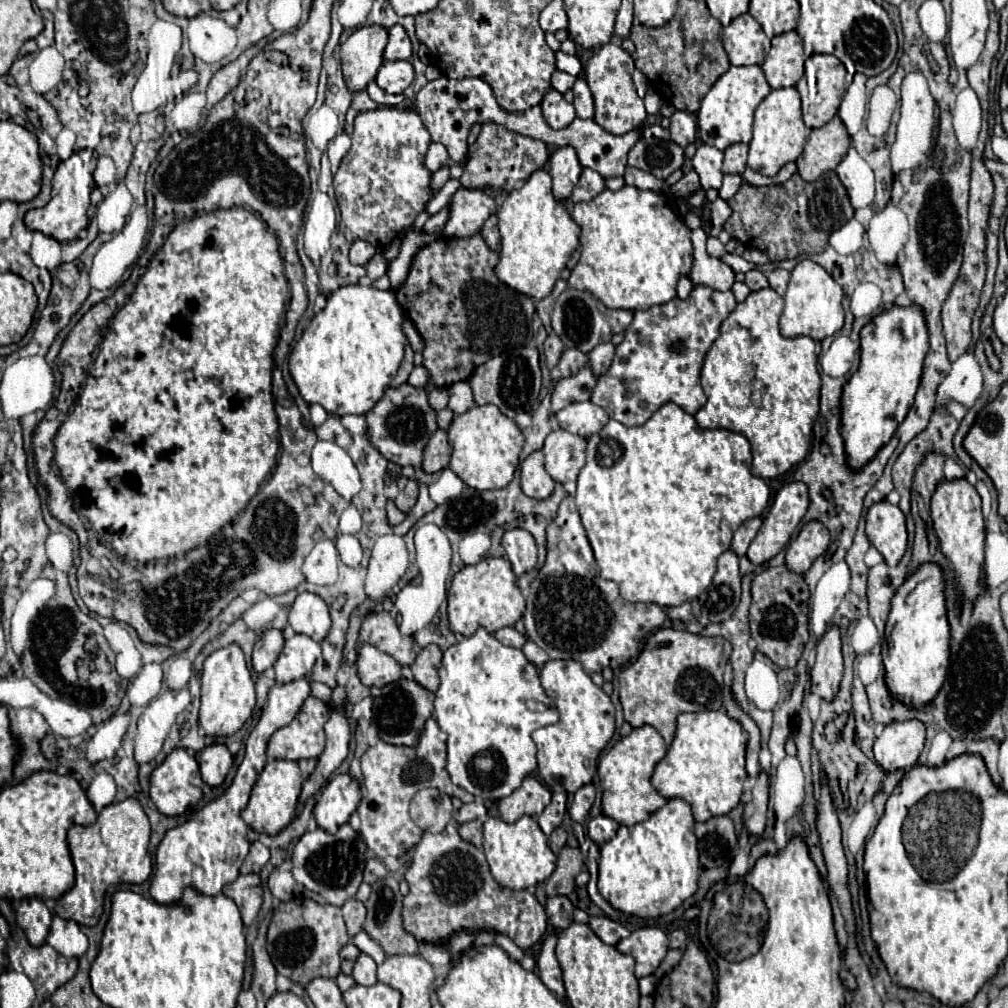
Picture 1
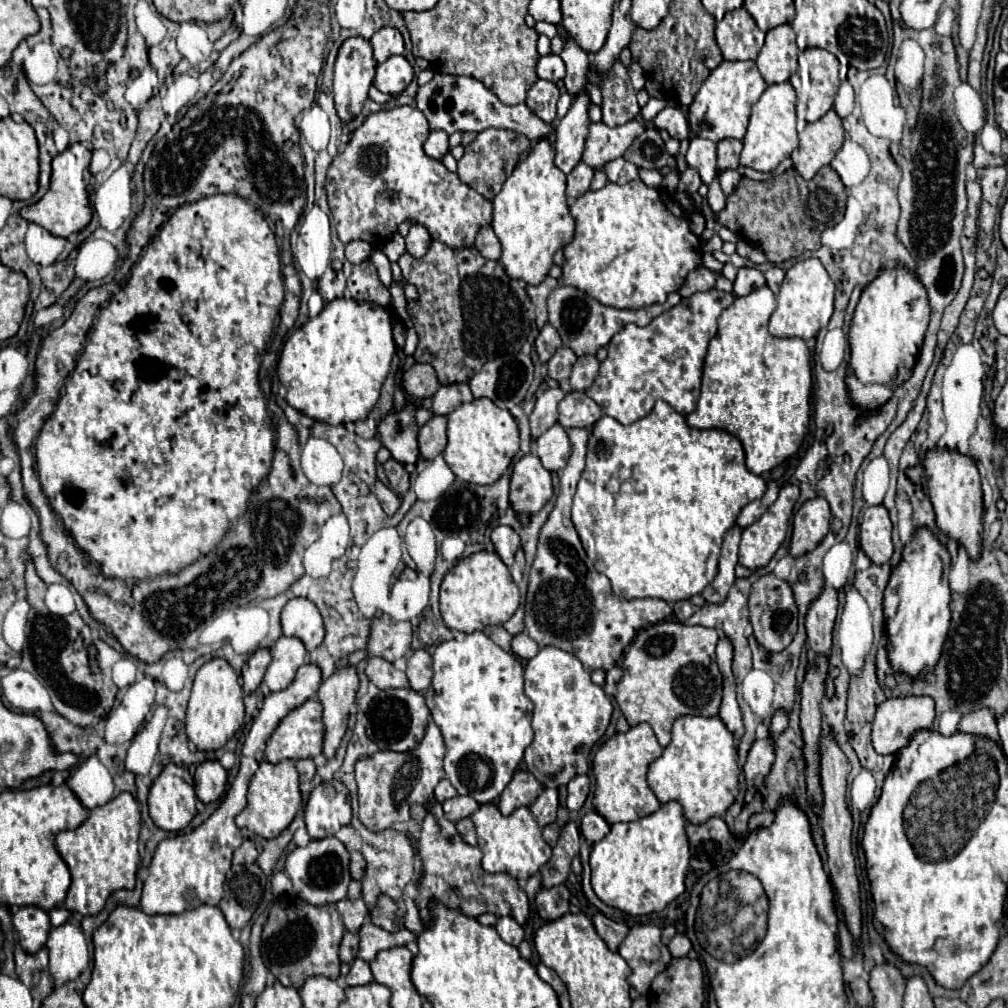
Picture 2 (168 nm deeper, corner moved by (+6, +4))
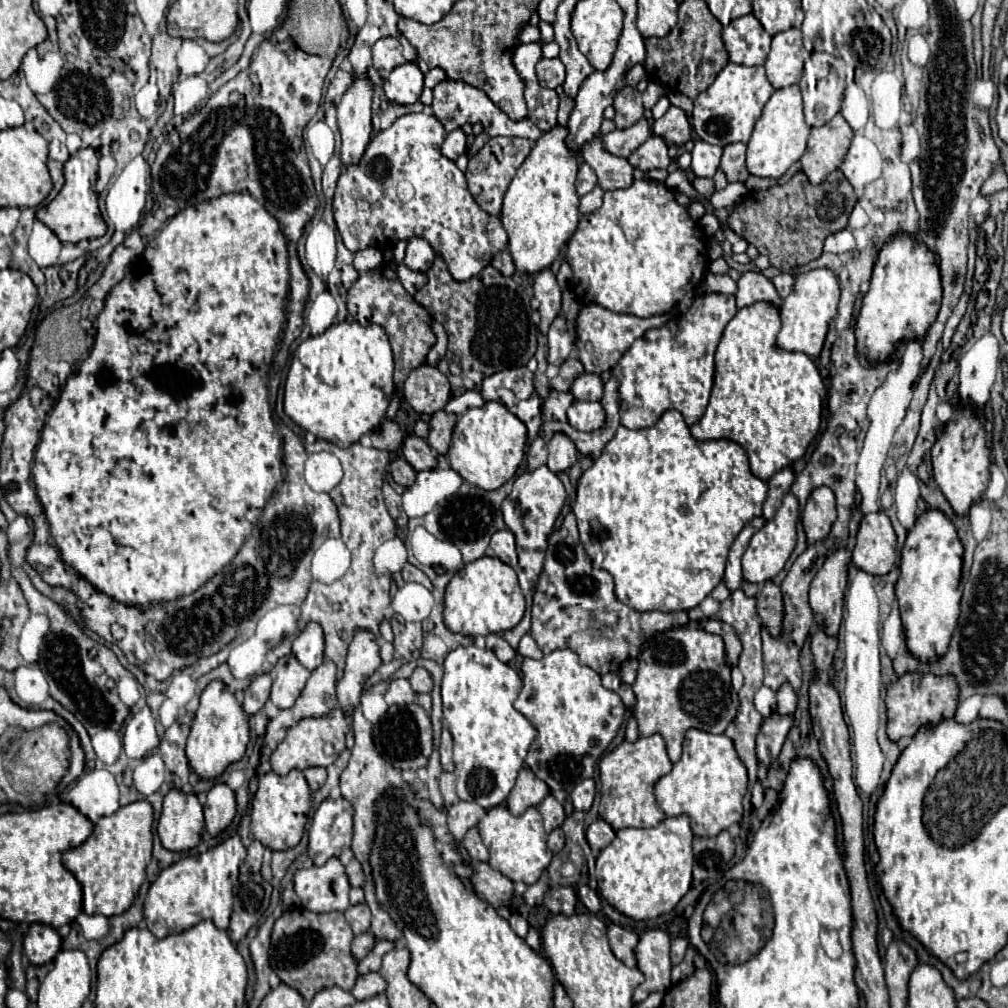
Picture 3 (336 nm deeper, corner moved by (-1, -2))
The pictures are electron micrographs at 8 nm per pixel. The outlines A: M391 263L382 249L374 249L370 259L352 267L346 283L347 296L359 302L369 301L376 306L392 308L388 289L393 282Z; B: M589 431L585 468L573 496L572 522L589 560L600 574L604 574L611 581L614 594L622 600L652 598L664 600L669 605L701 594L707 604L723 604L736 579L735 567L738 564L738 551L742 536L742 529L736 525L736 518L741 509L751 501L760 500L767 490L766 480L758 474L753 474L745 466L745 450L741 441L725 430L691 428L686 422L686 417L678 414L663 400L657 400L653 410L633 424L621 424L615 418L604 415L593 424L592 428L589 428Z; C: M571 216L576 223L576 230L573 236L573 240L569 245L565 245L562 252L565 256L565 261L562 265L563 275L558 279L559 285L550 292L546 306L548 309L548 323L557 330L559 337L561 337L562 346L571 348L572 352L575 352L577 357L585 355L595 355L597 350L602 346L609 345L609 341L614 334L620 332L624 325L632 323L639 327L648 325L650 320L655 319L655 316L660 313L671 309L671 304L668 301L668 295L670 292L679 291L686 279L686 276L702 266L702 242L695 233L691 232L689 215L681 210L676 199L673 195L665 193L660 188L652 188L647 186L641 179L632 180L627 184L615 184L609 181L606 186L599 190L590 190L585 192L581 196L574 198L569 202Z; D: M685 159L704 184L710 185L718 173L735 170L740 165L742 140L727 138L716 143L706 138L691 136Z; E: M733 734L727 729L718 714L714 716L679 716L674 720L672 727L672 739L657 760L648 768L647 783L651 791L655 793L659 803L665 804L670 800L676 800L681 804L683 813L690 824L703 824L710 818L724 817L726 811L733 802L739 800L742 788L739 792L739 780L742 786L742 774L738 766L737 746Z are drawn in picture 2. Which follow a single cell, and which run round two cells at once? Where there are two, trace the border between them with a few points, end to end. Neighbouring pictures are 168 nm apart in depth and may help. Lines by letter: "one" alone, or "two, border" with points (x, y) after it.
A: two, border (370, 258), (376, 269), (378, 280), (387, 289)
B: two, border (735, 525), (723, 535), (717, 559), (716, 573), (701, 593)
C: two, border (559, 285), (577, 287), (599, 302), (613, 307), (635, 308), (661, 304), (667, 301)
D: two, border (716, 143), (715, 167), (718, 172)
E: one

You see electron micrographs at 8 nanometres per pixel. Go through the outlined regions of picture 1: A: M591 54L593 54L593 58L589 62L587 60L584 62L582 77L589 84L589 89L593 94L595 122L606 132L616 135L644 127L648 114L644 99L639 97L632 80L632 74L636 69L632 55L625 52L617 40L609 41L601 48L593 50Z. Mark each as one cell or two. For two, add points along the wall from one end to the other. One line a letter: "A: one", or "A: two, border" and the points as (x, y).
A: one

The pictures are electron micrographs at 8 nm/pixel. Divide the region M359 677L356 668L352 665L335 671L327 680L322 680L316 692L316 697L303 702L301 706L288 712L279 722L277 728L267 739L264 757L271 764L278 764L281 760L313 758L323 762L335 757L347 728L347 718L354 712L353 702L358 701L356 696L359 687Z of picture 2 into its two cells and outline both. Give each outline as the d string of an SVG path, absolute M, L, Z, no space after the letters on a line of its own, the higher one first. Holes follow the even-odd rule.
M352 665L335 671L327 680L322 680L321 685L316 692L316 697L322 704L322 724L324 727L324 739L322 746L322 760L323 762L331 760L335 757L335 753L339 748L342 738L345 736L347 728L347 718L350 713L354 712L353 702L358 701L356 696L359 687L359 677L356 673L356 668Z
M313 697L303 702L298 708L288 712L287 716L279 722L277 728L267 739L264 757L271 764L278 764L281 760L286 759L297 761L299 759L313 758L319 760L322 758L323 739L322 704L317 697Z

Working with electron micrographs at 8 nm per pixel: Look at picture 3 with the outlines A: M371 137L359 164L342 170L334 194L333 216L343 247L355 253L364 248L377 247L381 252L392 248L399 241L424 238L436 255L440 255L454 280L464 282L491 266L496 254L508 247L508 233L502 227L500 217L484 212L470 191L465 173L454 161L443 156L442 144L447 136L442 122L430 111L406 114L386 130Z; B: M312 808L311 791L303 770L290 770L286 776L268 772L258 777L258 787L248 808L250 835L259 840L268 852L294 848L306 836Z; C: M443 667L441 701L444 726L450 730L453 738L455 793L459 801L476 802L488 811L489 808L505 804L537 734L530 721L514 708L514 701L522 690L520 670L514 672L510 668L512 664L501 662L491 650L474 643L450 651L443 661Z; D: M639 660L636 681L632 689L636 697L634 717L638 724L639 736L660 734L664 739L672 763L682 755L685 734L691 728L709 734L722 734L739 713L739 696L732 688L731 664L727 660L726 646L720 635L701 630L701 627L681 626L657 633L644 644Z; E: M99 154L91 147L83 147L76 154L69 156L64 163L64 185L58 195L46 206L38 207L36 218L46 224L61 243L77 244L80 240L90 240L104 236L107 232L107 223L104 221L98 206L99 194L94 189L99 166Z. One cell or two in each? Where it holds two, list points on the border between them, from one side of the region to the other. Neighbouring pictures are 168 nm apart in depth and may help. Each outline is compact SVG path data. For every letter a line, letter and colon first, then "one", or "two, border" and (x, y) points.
A: one
B: one
C: one
D: one
E: one

